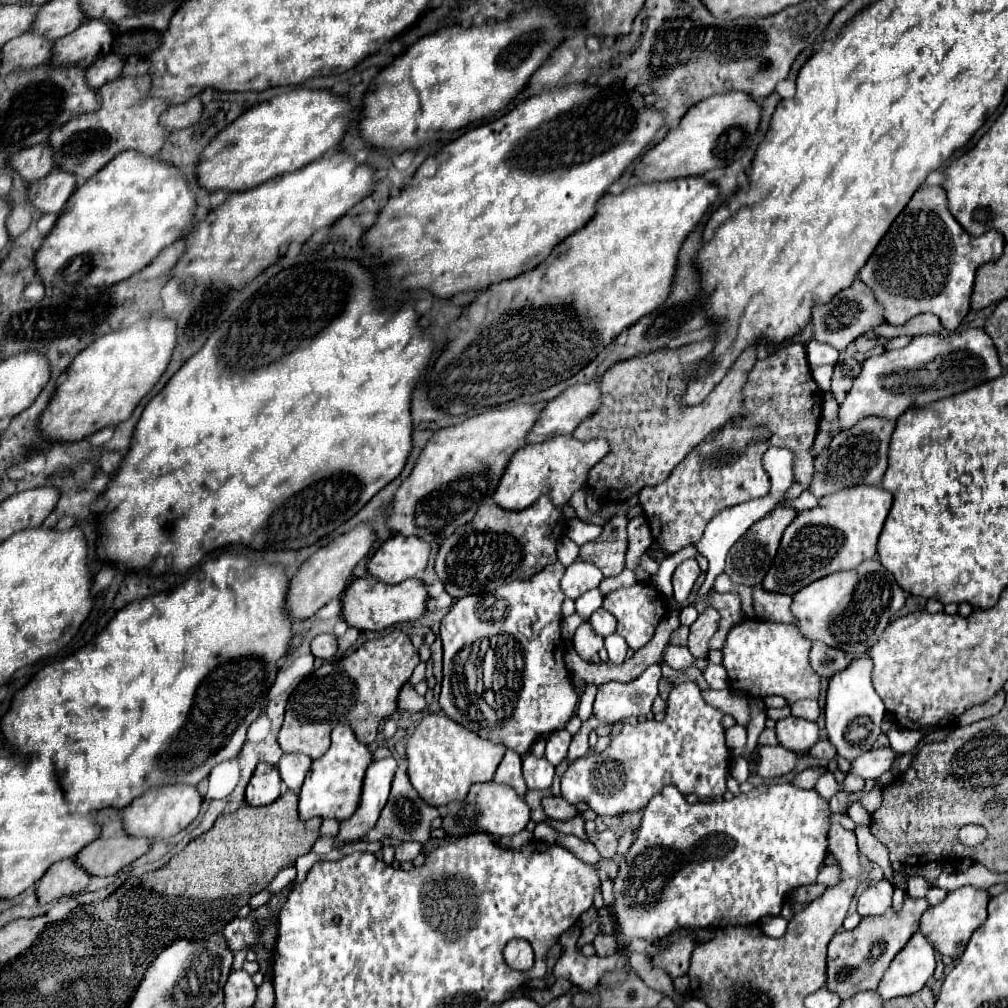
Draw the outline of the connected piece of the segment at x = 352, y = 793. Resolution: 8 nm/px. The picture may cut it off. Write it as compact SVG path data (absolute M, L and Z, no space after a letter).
M336 725L332 729L330 749L316 761L312 761L310 773L306 775L298 795L298 815L302 821L312 817L332 817L336 821L348 819L356 809L362 793L362 781L368 765L372 763L370 747L356 741L354 731L348 725Z

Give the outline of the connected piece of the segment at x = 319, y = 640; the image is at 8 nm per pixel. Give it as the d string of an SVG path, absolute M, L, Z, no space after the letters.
M316 635L310 643L310 651L316 659L332 659L336 653L338 645L336 645L336 637L334 635Z

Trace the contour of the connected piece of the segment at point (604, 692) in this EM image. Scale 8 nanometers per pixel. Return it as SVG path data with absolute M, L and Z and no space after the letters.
M652 665L630 683L600 685L592 715L604 725L612 725L628 717L648 715L652 701L658 697L660 679L660 665Z

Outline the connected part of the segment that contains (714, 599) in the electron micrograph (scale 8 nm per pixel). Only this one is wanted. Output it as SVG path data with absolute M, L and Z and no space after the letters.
M712 593L708 605L720 613L720 627L710 639L710 649L722 649L728 631L744 621L738 593Z

